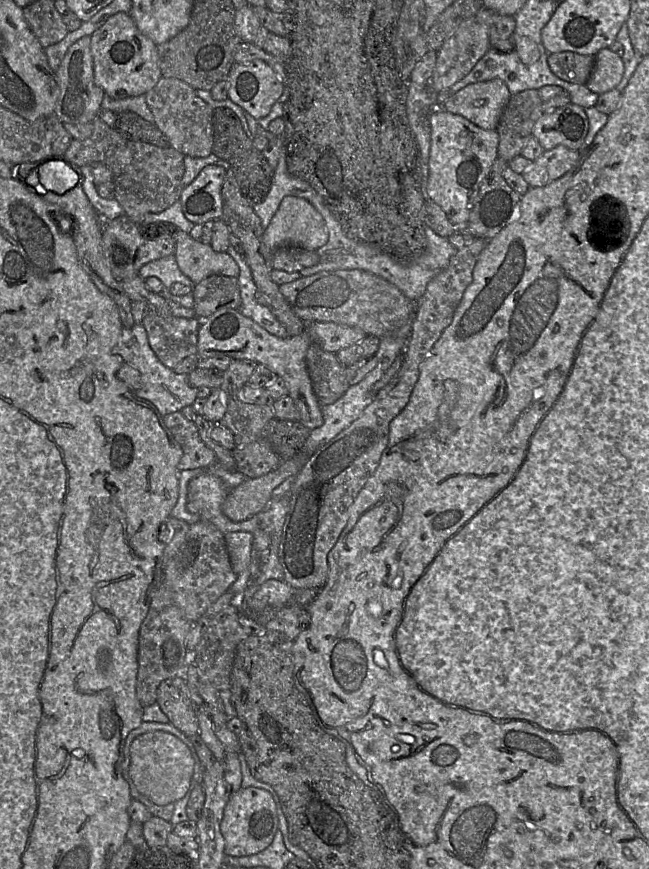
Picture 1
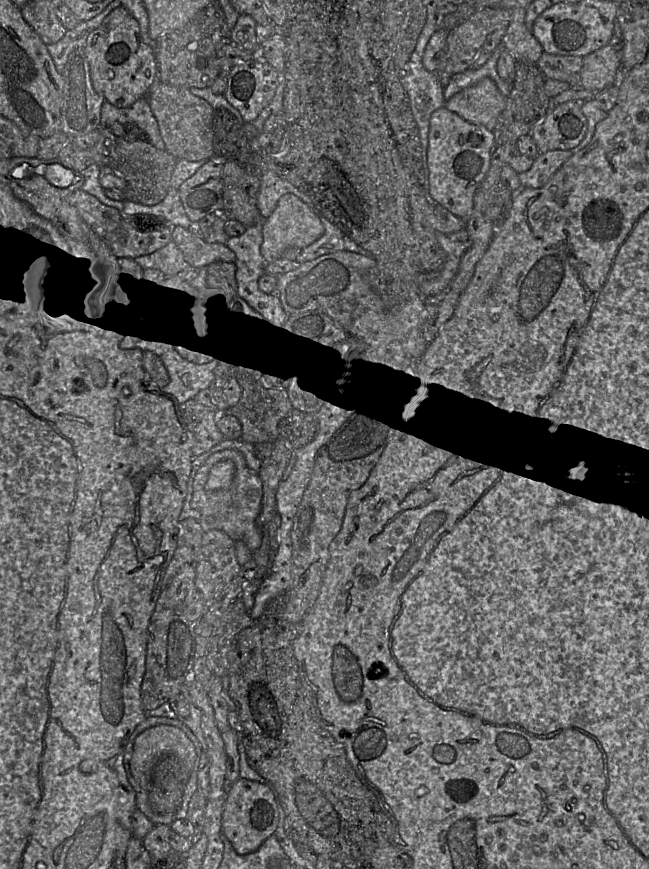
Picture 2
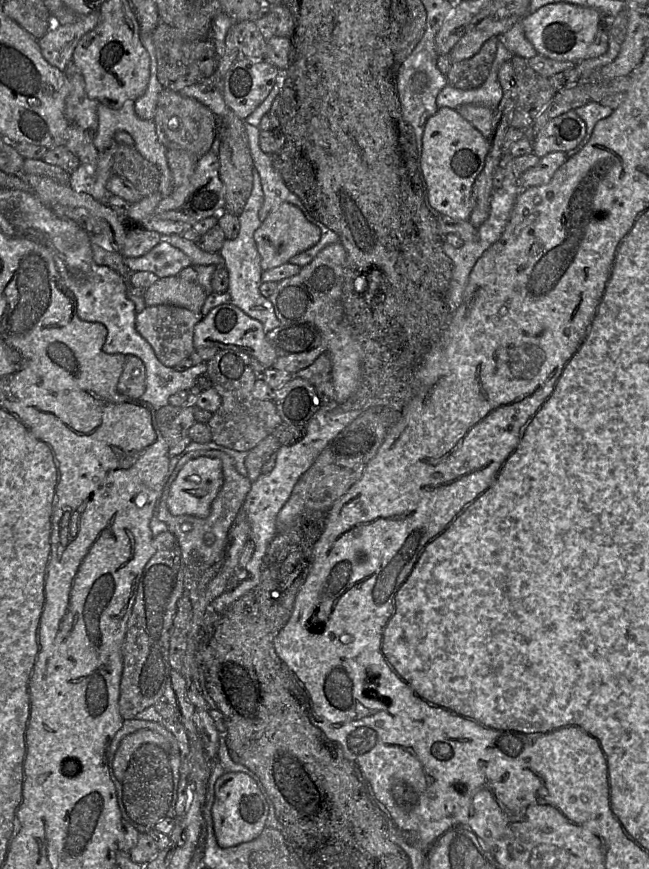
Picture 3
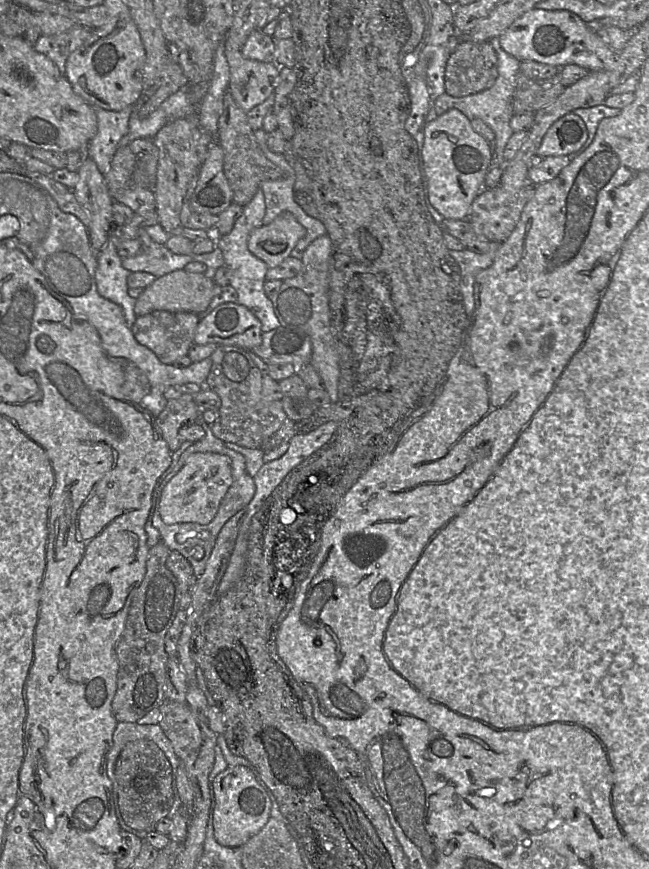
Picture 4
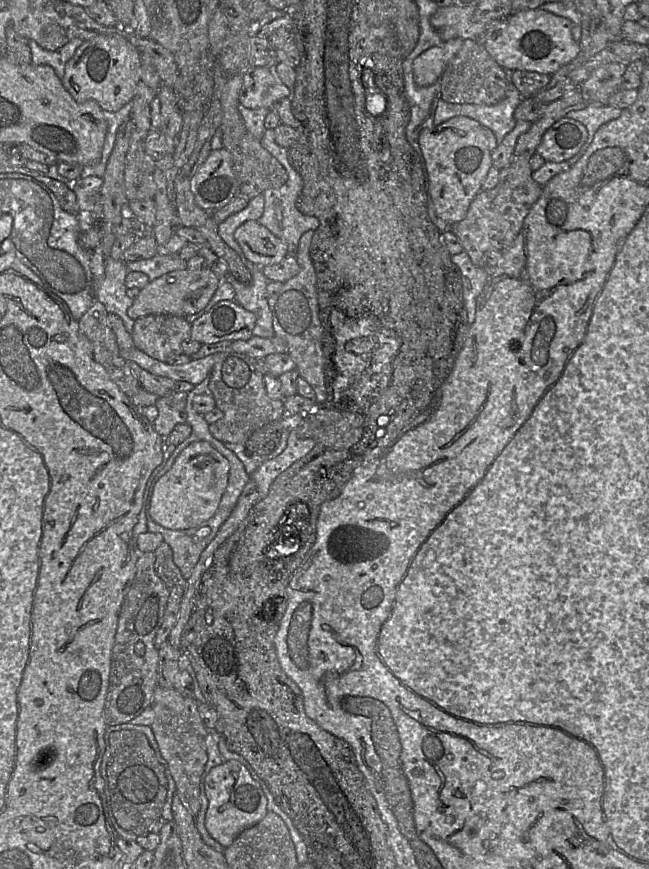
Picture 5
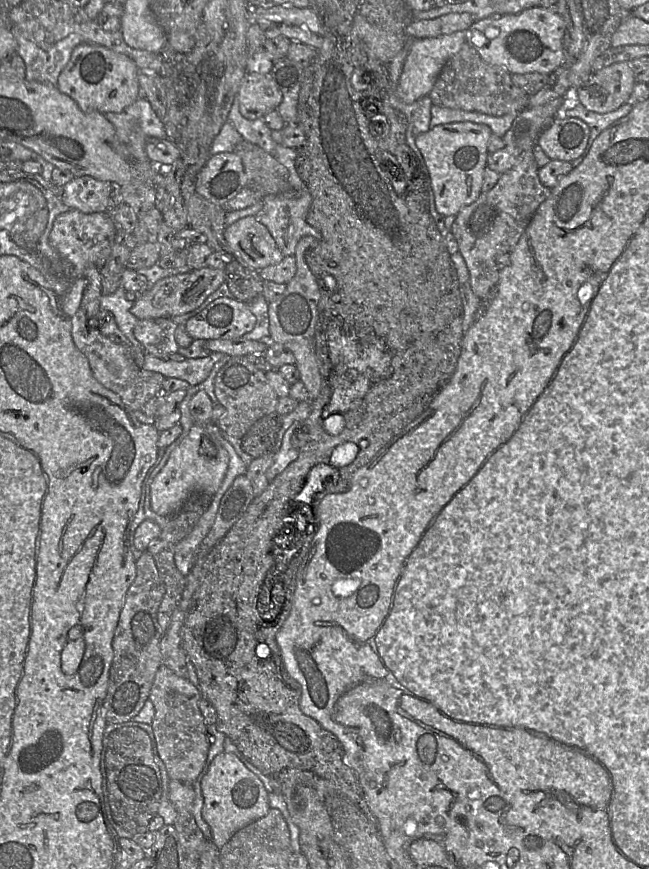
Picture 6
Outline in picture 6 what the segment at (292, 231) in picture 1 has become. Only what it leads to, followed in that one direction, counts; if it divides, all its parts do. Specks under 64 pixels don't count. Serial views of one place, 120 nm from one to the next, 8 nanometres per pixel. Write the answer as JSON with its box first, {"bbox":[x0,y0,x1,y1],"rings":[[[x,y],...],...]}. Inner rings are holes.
{"bbox":[224,216,284,271],"rings":[[[254,216],[227,226],[224,238],[235,258],[256,271],[278,264],[284,258],[267,227]]]}

